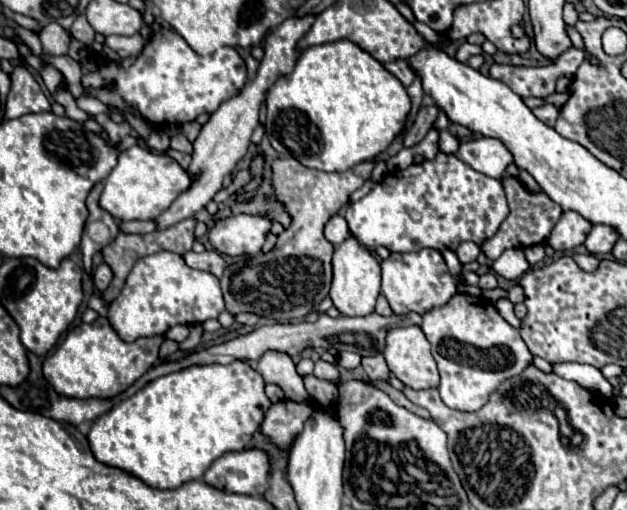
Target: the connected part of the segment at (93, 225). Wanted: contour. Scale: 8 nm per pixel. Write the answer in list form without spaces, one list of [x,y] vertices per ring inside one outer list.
[[[97,183],[85,201],[89,217],[85,221],[85,229],[81,237],[81,253],[83,253],[83,269],[88,274],[92,272],[93,255],[101,251],[105,245],[109,245],[119,235],[117,221],[97,203],[101,191],[103,191],[103,185]]]

